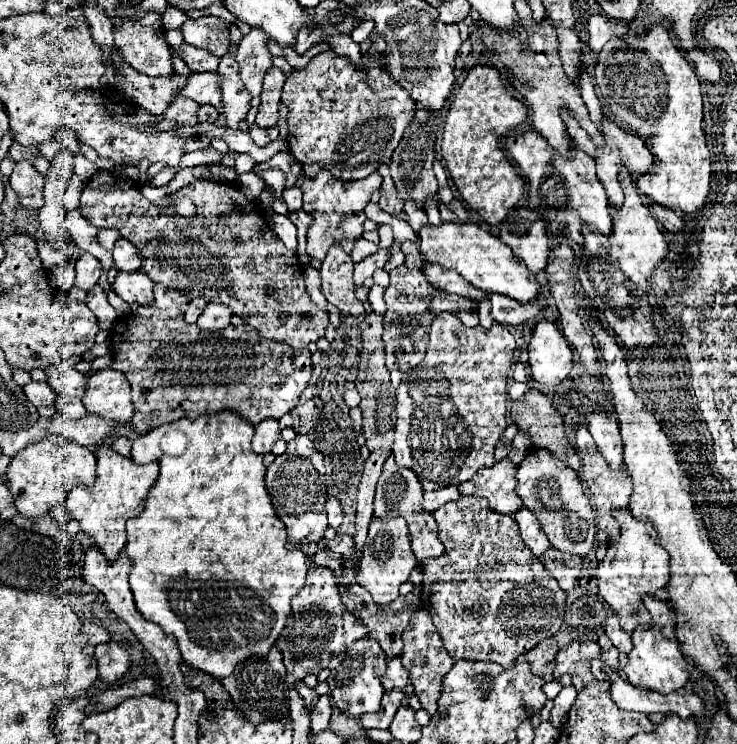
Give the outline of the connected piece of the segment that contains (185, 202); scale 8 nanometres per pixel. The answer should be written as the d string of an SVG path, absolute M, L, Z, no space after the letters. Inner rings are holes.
M167 194L173 200L173 208L179 216L183 218L195 218L197 216L197 206L189 198L175 198L173 194Z

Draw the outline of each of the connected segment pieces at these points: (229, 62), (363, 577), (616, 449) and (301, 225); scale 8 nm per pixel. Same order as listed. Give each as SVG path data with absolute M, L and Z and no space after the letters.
M235 52L229 56L223 56L219 60L219 88L221 88L221 116L225 118L225 128L231 128L233 132L239 132L239 122L245 120L249 112L249 100L251 94L239 80L239 70L235 62Z
M403 518L373 520L369 524L369 536L363 546L363 556L359 558L357 584L363 586L375 600L375 604L389 604L399 596L399 586L407 582L411 570L417 566L415 554L409 544L409 530Z
M595 412L589 418L589 432L599 446L599 452L607 460L611 470L623 470L623 442L617 420L605 412Z
M299 210L299 212L291 212L291 214L289 214L289 218L291 218L291 220L295 222L295 226L297 226L298 253L300 259L302 259L303 255L306 253L307 228L311 226L311 216L309 216L309 212Z

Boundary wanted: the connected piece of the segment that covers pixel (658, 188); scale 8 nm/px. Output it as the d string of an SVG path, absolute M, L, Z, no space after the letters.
M657 26L651 28L645 36L627 34L621 38L611 38L603 46L599 60L595 64L595 84L599 86L601 98L607 100L607 108L613 120L621 128L629 128L629 132L643 138L643 142L655 158L649 174L642 175L636 181L639 192L675 212L691 214L701 210L711 192L711 152L707 148L707 138L703 132L701 84L691 64L673 46L669 32Z

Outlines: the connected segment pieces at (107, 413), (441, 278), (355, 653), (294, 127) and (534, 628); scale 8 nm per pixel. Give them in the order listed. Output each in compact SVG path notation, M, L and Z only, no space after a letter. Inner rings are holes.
M111 368L93 372L87 380L83 406L87 408L87 412L95 412L103 418L129 422L135 408L125 374Z
M427 264L423 268L423 274L439 290L445 290L449 294L459 294L459 296L465 296L465 298L471 298L471 300L477 300L477 302L485 300L485 292L481 292L473 284L467 284L457 272L443 270L443 268L435 266L435 264Z
M361 638L353 644L347 646L345 652L341 652L339 656L335 656L329 664L329 696L333 700L333 704L347 716L359 718L365 712L375 712L381 706L381 696L385 694L383 684L381 684L381 676L387 668L387 656L381 650L381 646L377 644L377 640L371 638Z
M327 50L313 57L305 68L293 70L285 80L281 102L289 108L287 144L291 154L301 162L307 176L315 176L321 168L325 168L339 180L365 178L377 172L381 162L391 160L393 150L409 126L415 114L415 102L411 100L411 94L403 86L395 84L383 66L375 64L367 56L363 56L363 67L366 74L357 70L357 66L347 62L343 56Z
M461 496L435 510L433 516L439 524L439 540L443 542L445 552L439 558L419 562L419 570L423 572L421 602L429 610L445 648L453 658L489 660L509 668L519 654L527 654L541 640L559 630L567 594L545 570L541 560L523 544L517 522L509 514L491 512L487 500L482 497Z

